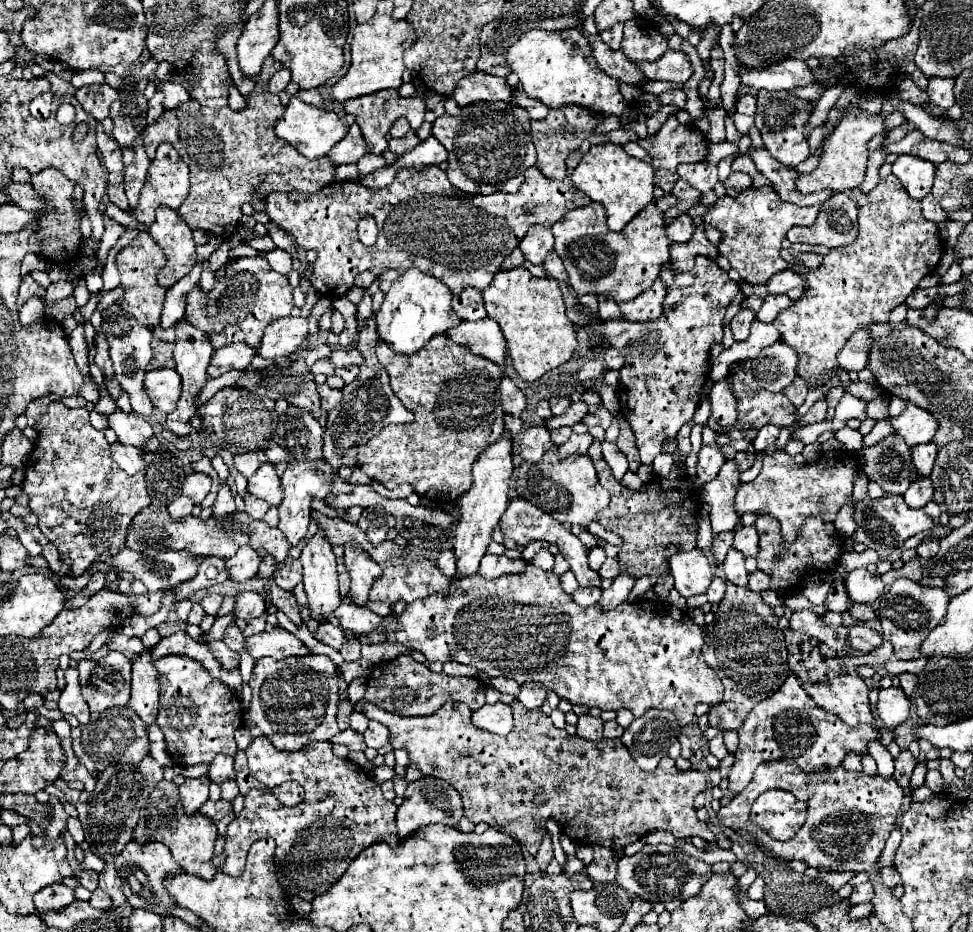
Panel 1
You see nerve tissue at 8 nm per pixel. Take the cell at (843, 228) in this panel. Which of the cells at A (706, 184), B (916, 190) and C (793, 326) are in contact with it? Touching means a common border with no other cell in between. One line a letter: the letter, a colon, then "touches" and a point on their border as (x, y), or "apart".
A: apart
B: apart
C: touches (858, 223)

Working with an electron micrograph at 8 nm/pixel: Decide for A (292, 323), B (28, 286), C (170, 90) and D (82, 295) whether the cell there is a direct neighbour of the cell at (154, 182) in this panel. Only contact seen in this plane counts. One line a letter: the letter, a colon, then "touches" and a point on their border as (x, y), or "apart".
A: apart
B: apart
C: apart
D: apart

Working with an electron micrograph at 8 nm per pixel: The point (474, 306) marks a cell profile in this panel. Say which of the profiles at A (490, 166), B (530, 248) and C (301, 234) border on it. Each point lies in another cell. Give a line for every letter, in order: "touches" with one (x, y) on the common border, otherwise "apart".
A: apart
B: apart
C: touches (468, 286)

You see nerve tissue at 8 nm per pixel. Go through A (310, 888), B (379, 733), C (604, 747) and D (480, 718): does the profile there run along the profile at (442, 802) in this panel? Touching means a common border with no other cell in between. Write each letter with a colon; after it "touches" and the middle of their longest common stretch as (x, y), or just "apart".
A: touches (395, 824)
B: apart
C: touches (451, 786)
D: apart

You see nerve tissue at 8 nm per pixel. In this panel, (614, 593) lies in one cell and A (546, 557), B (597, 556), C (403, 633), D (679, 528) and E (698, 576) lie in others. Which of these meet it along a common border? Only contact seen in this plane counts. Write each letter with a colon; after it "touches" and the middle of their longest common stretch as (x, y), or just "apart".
A: apart
B: apart
C: touches (611, 609)
D: touches (627, 575)
E: apart

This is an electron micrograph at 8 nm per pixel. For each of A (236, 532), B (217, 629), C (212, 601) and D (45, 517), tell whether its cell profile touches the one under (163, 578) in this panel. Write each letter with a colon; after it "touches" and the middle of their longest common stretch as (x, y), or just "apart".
A: touches (179, 550)
B: apart
C: apart
D: touches (110, 553)

